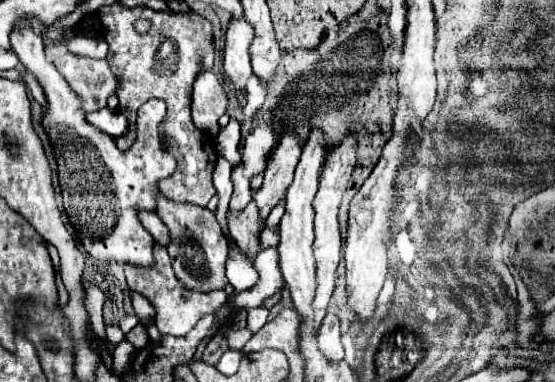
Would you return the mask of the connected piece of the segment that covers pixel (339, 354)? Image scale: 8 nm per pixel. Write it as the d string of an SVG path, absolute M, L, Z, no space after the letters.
M327 314L323 320L323 326L317 336L317 344L321 354L329 362L343 360L343 344L341 344L341 332L339 332L339 318L335 314Z

